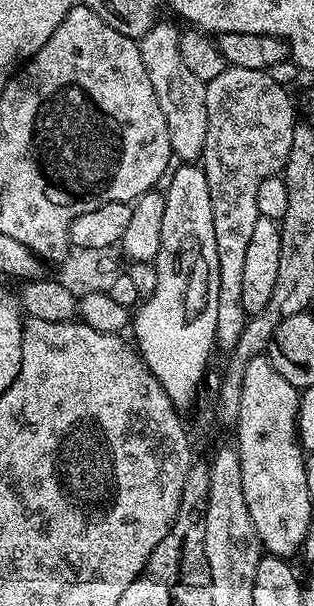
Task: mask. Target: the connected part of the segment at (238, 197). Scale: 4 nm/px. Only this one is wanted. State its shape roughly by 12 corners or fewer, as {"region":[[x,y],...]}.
{"region":[[266,71],[206,85],[202,166],[218,249],[215,346],[250,318],[242,269],[258,185],[280,175],[298,107]]}

